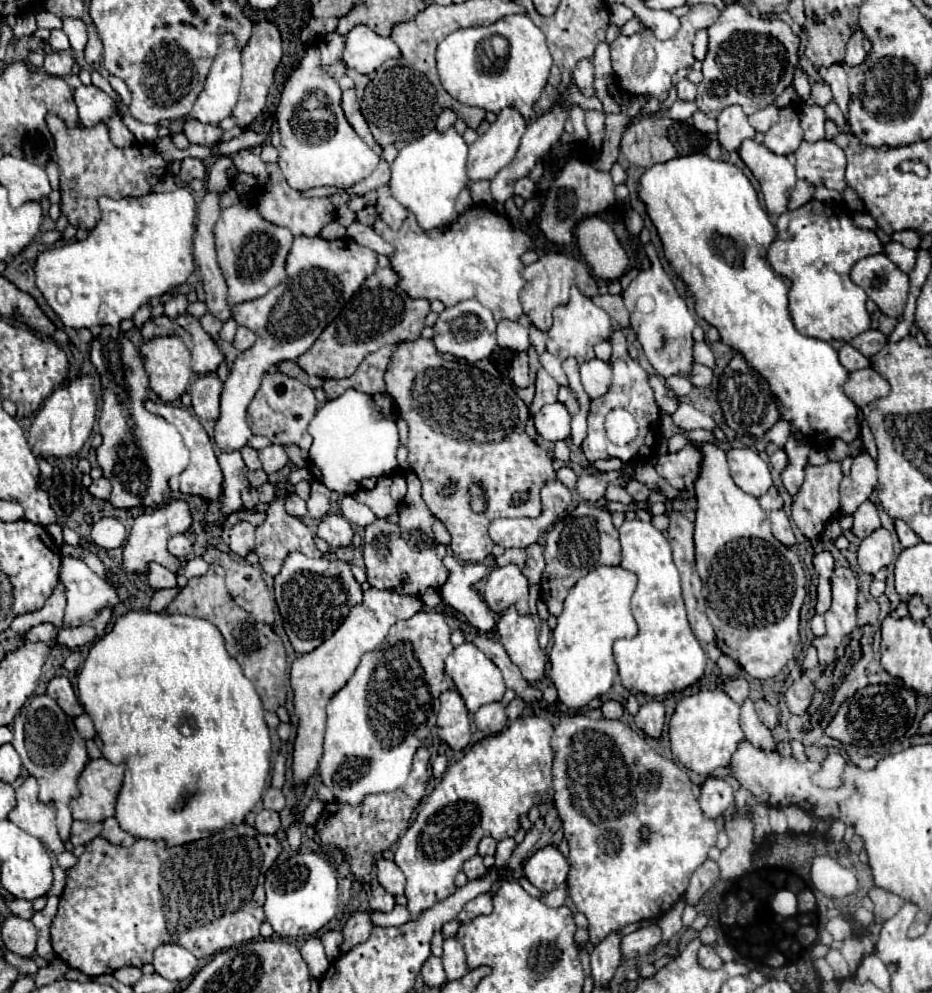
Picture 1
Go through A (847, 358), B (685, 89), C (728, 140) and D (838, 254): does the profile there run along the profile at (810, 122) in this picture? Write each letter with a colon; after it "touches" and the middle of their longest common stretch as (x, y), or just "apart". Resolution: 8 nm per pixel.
A: apart
B: apart
C: apart
D: apart

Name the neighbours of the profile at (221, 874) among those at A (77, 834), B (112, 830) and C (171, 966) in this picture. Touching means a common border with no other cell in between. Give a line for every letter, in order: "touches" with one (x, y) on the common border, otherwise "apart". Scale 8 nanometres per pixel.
A: touches (92, 840)
B: touches (117, 844)
C: touches (174, 944)

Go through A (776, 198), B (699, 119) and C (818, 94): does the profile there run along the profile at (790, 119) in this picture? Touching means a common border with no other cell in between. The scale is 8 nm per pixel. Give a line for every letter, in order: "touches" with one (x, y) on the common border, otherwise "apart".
A: touches (774, 152)
B: apart
C: apart

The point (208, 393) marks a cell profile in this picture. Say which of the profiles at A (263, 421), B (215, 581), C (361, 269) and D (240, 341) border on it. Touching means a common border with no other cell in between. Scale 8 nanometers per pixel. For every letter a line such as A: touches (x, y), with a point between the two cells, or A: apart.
A: apart
B: apart
C: touches (219, 401)
D: apart

